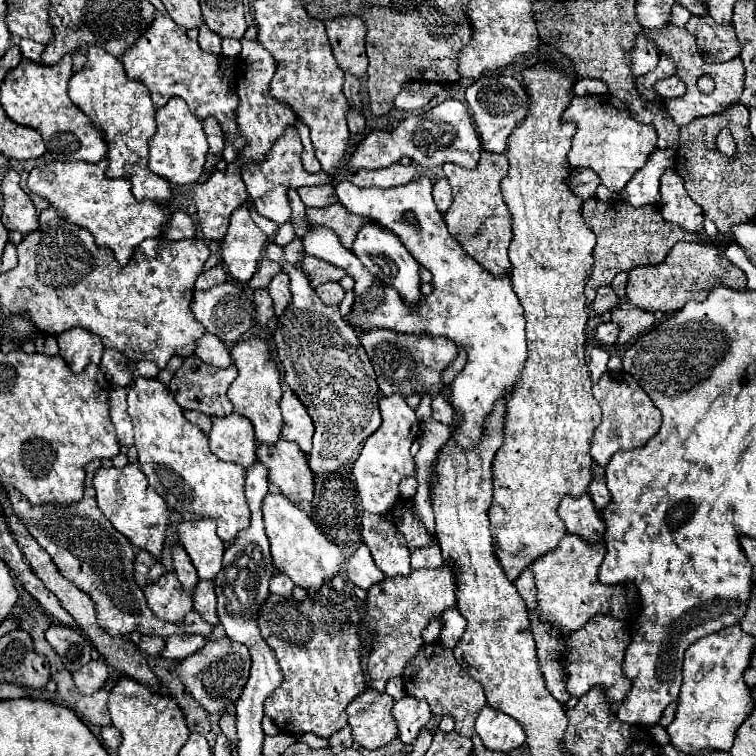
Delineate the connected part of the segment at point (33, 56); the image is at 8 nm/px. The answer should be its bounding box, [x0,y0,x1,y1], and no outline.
[18,38,46,62]

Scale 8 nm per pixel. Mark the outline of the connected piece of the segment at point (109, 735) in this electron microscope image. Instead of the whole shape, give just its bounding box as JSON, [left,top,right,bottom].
[102,726,122,750]

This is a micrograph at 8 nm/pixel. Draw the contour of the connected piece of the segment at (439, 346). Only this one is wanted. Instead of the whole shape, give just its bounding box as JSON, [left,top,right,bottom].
[360,328,458,396]

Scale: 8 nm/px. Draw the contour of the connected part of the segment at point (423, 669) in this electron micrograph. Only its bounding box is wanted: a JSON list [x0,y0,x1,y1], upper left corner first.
[402,642,486,738]

